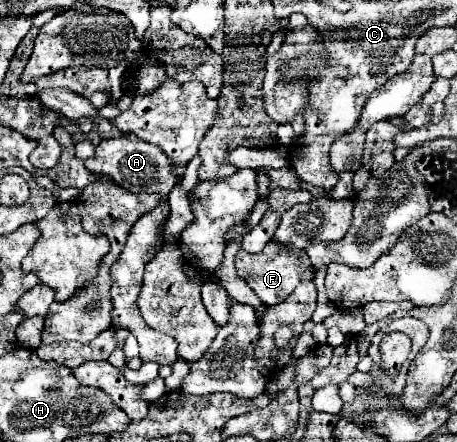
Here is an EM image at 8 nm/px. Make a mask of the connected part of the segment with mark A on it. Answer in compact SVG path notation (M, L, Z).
M131 136L101 140L101 144L95 148L95 156L85 160L85 168L91 174L109 176L115 184L119 184L129 192L157 192L161 196L167 196L171 188L177 184L177 178L169 168L169 158L165 156L165 152L155 144L143 142Z

